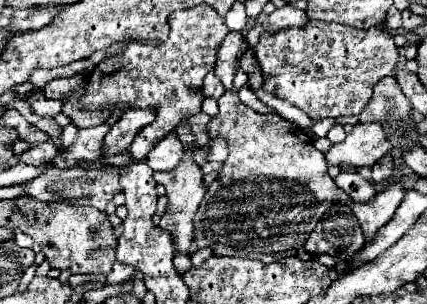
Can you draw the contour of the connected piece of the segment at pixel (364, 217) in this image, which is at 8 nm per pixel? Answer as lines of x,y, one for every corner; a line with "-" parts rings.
397,182
397,184
385,186
381,192
377,192
377,196
371,202
353,204
353,214
357,216
367,240
373,238
373,234
377,234
377,230
393,218
393,214
399,208
403,198
405,198
405,188
403,188
403,184

